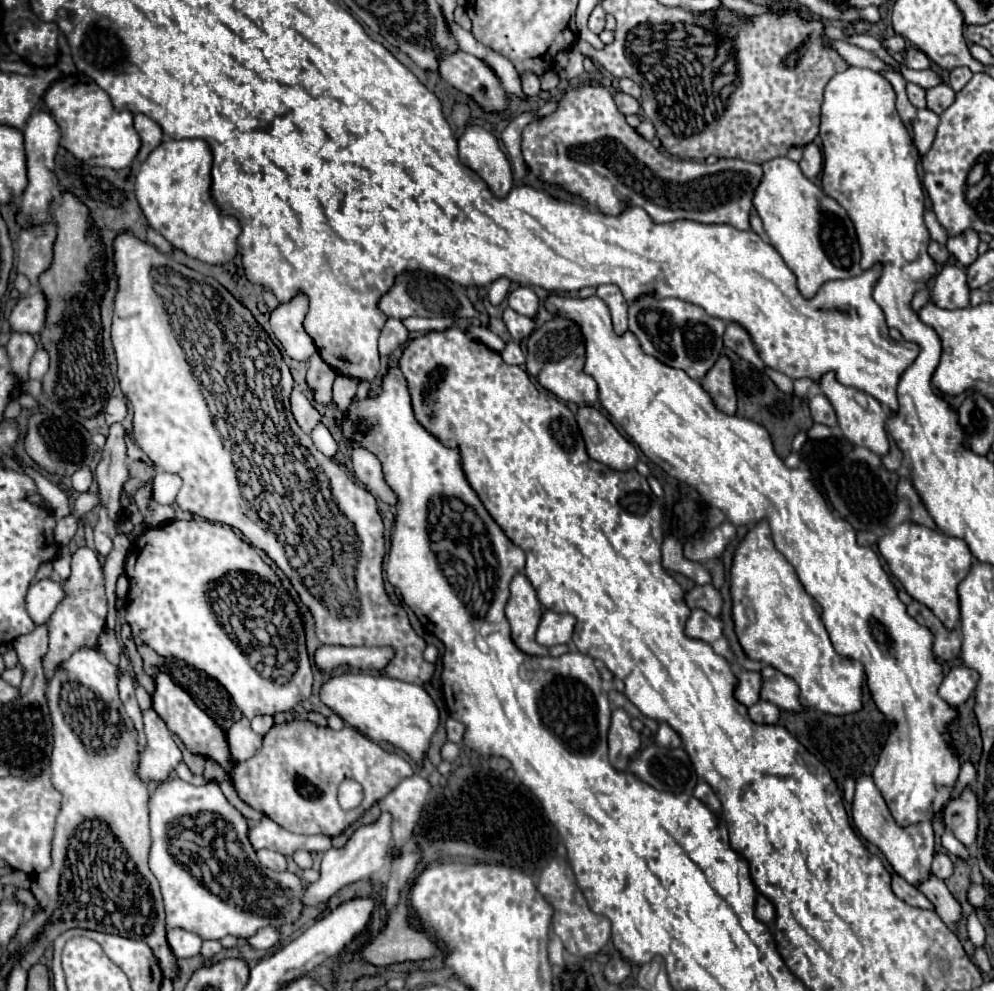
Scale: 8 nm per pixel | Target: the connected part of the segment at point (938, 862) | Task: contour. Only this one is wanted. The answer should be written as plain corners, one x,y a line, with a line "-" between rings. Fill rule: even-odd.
937,853
937,855
935,855
933,875
939,877
939,879
945,879
945,877
951,875
951,861
949,861
947,855
943,855
943,853

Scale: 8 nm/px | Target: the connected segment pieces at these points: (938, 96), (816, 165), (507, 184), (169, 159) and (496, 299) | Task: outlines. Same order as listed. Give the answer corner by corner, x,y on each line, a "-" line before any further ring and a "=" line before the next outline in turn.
937,85
927,91
927,109
941,115
955,101
955,91
949,85
=
805,147
803,149
803,159
801,159
799,165
801,165
801,171
807,178
813,179
817,177
823,167
821,149
817,149
817,147
=
467,127
459,139
459,159
473,169
497,199
513,189
513,173
497,139
483,127
=
165,139
141,163
135,193
149,225
175,249
209,265
225,265
237,255
237,237
241,227
235,217
223,217
217,213
209,195
211,163
211,149
203,139
=
499,277
497,281
493,281
491,289
489,289
489,301
493,305
499,305
505,299
505,295
509,293
509,287
511,287
511,281
507,277

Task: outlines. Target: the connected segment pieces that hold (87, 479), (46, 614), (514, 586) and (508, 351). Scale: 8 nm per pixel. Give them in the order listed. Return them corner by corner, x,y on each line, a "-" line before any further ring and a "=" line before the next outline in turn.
89,467
79,469
79,471
71,477
71,481
73,481
73,487
75,487
79,493
83,493
83,491
87,491
87,487
91,487
91,483
93,483
93,473
89,471
=
43,579
37,581
29,593
27,593
27,613
33,619
33,623
45,625
49,621
49,617
55,613
57,603
63,599
63,589
61,583
55,579
=
517,573
509,585
511,599
507,603
507,619
511,623
513,643
529,655
547,655
549,649
541,647
535,641
535,631
541,621
541,603
537,601
535,589
529,585
529,579
=
509,341
501,353
503,361
509,363
509,365
523,365
525,363
525,357
523,357
523,351
521,347
515,343
515,341

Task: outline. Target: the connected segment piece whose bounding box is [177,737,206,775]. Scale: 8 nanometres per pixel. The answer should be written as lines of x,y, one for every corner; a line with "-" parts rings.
177,737
177,745
182,751
183,762
194,775
203,775
206,759
200,755
194,755
188,751
182,741

